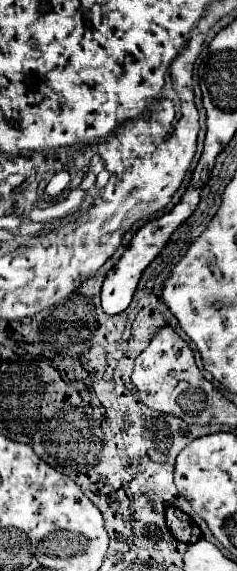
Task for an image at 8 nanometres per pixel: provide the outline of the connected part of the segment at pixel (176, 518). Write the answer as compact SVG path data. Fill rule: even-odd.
M169 508L165 510L165 518L167 518L167 526L171 530L171 534L179 540L179 542L185 542L185 544L193 544L197 542L203 534L199 530L199 526L185 514L181 512L179 508Z

